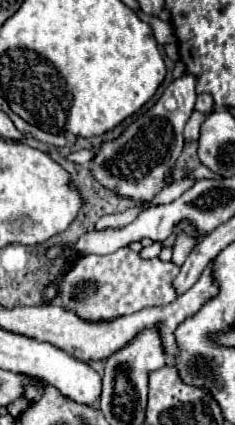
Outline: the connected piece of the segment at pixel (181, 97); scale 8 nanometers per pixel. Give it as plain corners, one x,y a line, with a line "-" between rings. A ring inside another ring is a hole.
184,74
182,78
174,80
164,96
140,118
136,118
120,138
102,144
102,148
96,150
96,156
92,160
92,174
94,178
106,186
112,188
118,196
130,198
134,202
138,200
152,200
166,184
164,176
174,168
176,158
182,152
184,146
184,124
188,122
194,102
196,102
196,76
-
164,100
176,100
176,108
168,110
164,106

